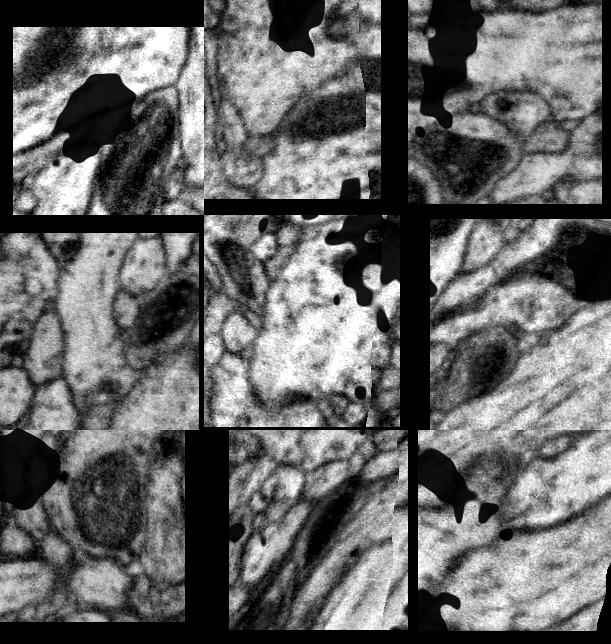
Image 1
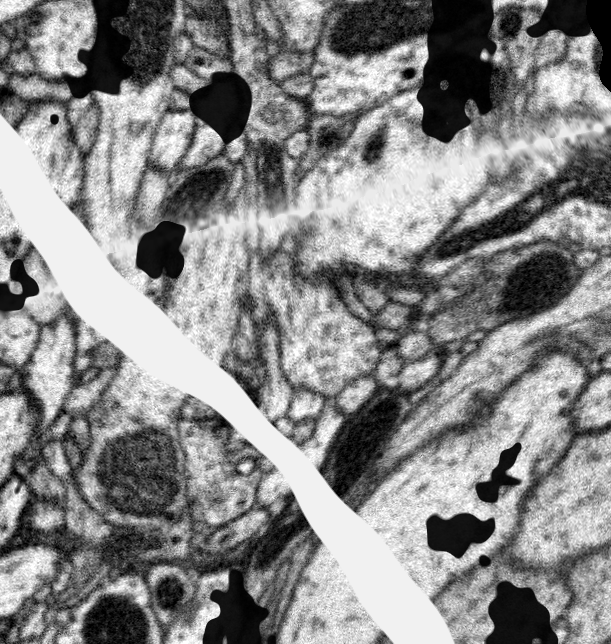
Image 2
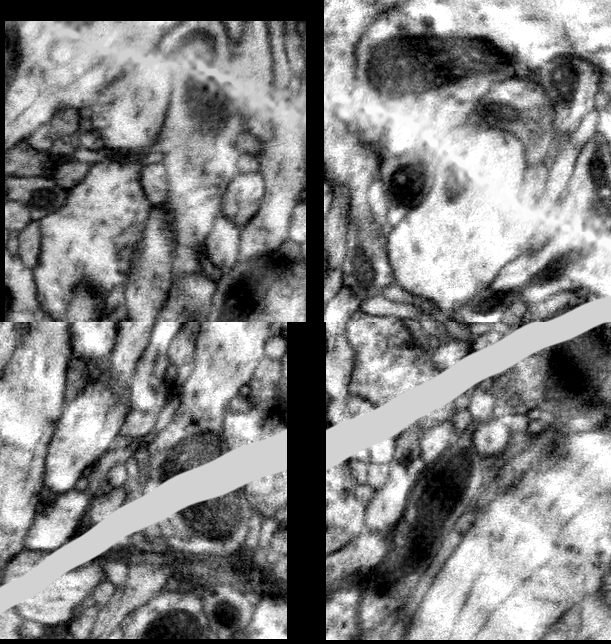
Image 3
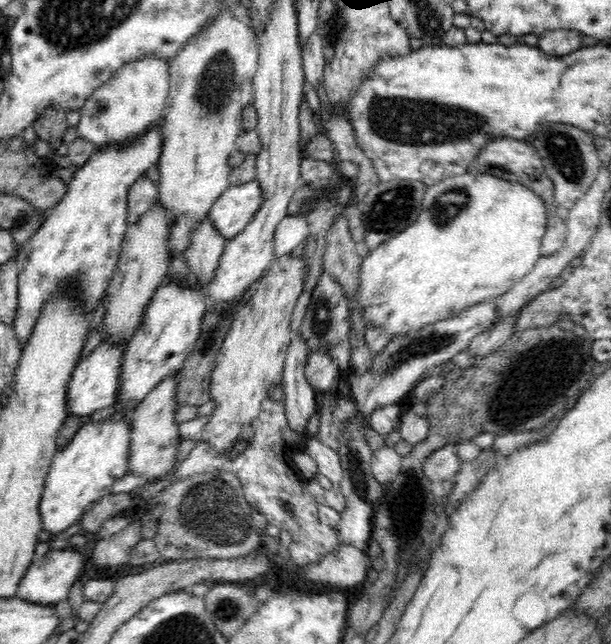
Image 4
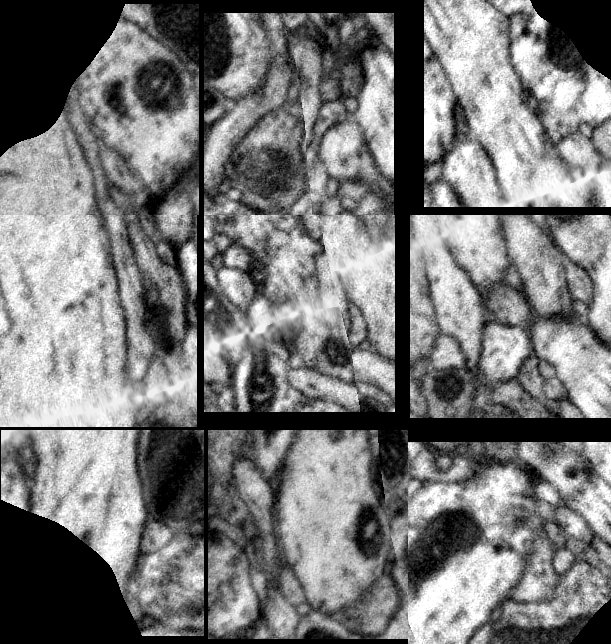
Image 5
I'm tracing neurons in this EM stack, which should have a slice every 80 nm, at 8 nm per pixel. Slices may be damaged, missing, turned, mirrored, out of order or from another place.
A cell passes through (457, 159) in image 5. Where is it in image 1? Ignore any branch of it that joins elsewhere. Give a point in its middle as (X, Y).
(4, 396)

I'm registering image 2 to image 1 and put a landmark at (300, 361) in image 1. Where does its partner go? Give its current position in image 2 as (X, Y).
(328, 259)

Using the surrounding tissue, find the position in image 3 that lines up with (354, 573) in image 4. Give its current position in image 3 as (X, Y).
(377, 550)

